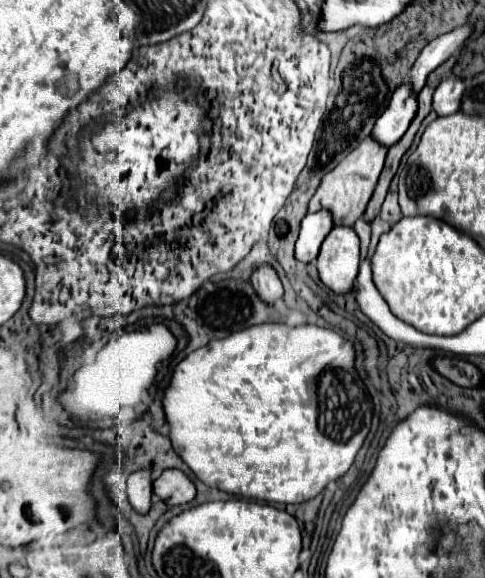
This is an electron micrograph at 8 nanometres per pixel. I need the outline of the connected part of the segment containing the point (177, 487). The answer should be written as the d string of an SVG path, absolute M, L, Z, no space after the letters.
M167 469L153 483L153 493L167 505L185 505L195 497L195 485L179 469Z

